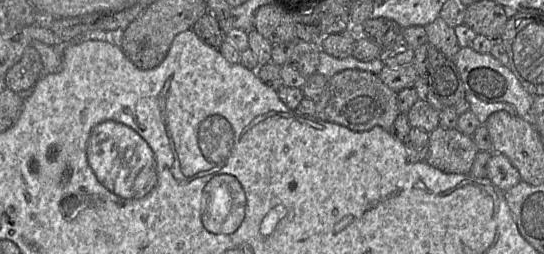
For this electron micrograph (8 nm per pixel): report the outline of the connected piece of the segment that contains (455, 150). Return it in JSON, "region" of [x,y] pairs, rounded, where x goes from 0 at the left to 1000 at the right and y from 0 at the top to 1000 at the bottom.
{"region":[[[803,500],[789,524],[789,579],[781,634],[816,677],[862,685],[879,598],[868,543],[838,504]]]}

